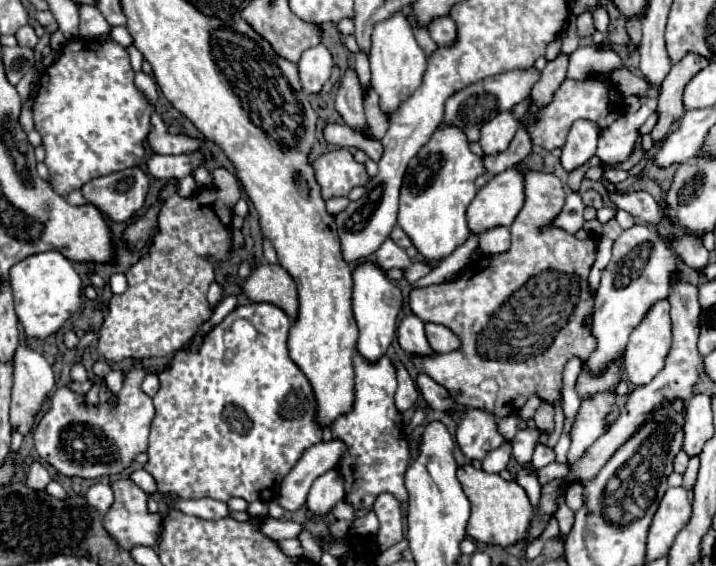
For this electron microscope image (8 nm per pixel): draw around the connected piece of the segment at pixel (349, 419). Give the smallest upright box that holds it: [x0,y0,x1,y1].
[331,352,409,510]

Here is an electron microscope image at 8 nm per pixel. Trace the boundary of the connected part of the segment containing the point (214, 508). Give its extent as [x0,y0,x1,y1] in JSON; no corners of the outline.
[163,498,231,518]

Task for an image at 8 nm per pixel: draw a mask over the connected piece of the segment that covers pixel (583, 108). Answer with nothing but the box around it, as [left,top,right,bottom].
[511,76,625,150]

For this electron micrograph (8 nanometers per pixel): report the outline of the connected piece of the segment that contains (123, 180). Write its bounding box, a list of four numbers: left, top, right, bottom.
[81,166,147,222]

